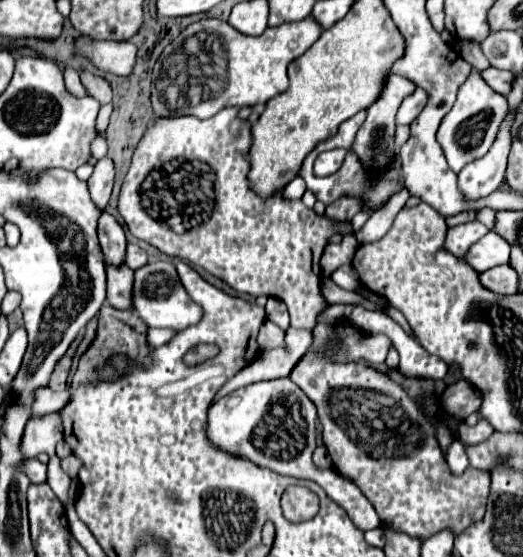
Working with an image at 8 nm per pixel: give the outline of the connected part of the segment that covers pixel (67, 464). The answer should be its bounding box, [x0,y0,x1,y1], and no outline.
[62,455,82,477]

